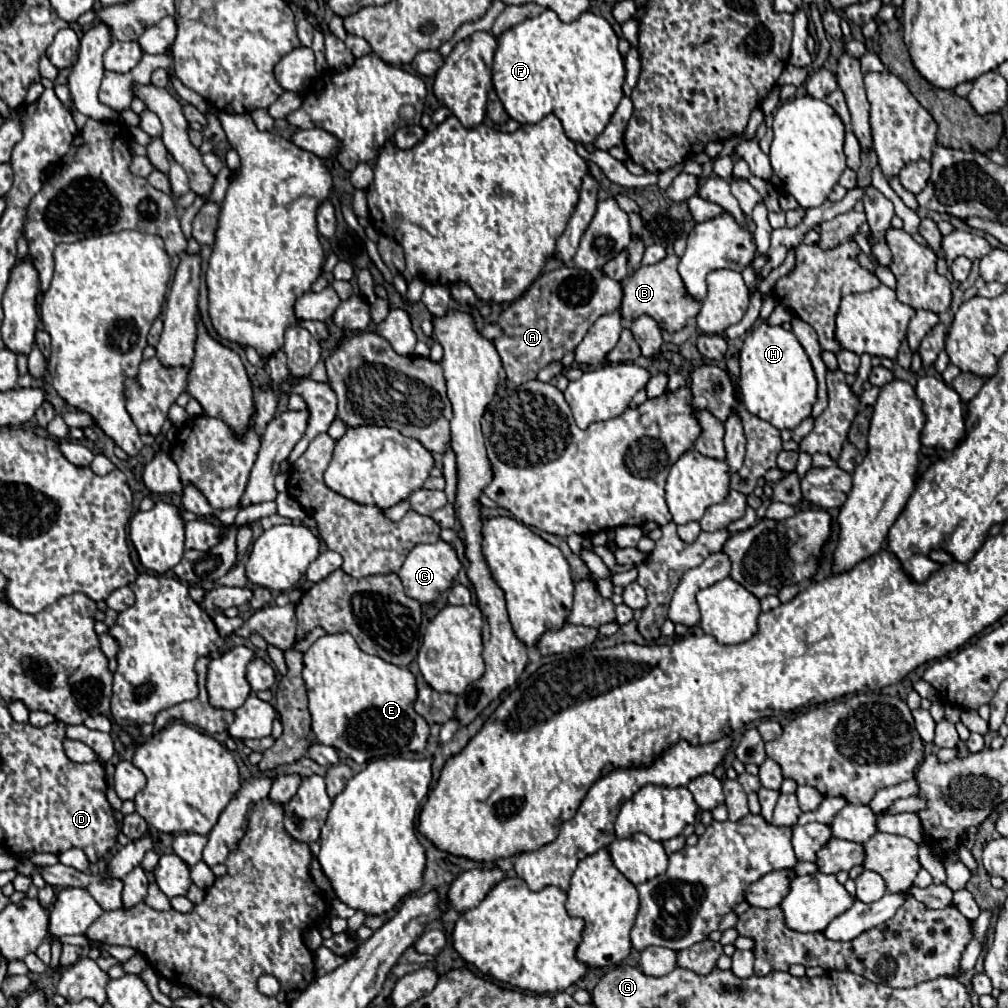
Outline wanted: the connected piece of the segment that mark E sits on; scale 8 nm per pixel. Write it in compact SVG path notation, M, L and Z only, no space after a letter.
M349 633L323 635L303 653L303 681L309 693L311 729L321 745L343 751L359 765L381 757L421 753L425 749L429 739L429 725L413 709L417 695L413 673L407 667L397 667L383 661L381 657L363 653Z

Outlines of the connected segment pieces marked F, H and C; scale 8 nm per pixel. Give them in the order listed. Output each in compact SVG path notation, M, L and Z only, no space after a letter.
M547 9L499 35L499 47L493 61L493 85L509 117L519 123L537 123L553 113L563 123L571 141L591 145L605 131L611 115L623 99L623 83L625 59L617 49L617 35L605 17L591 11L581 13L573 23L563 23L551 9Z
M767 323L755 325L739 351L739 391L745 409L763 421L769 421L777 429L795 429L803 419L811 415L811 407L817 401L817 381L811 361L793 335L783 327L771 327Z
M443 541L431 543L431 545L415 545L411 553L407 555L403 567L399 569L399 579L405 587L405 595L419 601L419 603L431 603L435 601L445 589L451 587L453 579L457 577L461 569L461 563L455 555L455 549Z

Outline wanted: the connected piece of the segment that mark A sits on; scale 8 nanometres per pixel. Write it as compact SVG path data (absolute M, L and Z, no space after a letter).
M561 267L541 273L529 291L501 311L497 325L503 335L493 341L507 375L515 385L531 381L549 363L561 361L565 353L573 351L587 335L589 327L601 315L613 313L621 307L621 283L603 275L601 269L583 271L577 267Z

